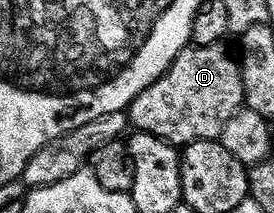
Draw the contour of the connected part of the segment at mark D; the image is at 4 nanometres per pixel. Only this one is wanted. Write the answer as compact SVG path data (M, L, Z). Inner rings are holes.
M224 44L184 47L173 60L172 67L154 84L150 84L128 105L129 123L137 131L153 134L177 148L189 146L194 140L219 139L226 120L244 101L242 76L237 55Z

